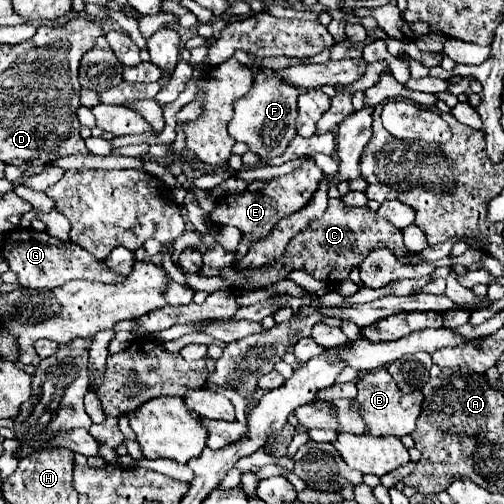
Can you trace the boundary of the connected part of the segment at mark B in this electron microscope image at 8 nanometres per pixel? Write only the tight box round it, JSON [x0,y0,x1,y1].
[356,368,424,436]

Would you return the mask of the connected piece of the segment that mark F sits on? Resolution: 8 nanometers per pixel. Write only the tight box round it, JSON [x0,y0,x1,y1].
[228,70,298,160]

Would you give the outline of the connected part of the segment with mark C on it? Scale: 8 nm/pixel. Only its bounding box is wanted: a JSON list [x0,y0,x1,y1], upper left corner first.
[220,198,418,290]

